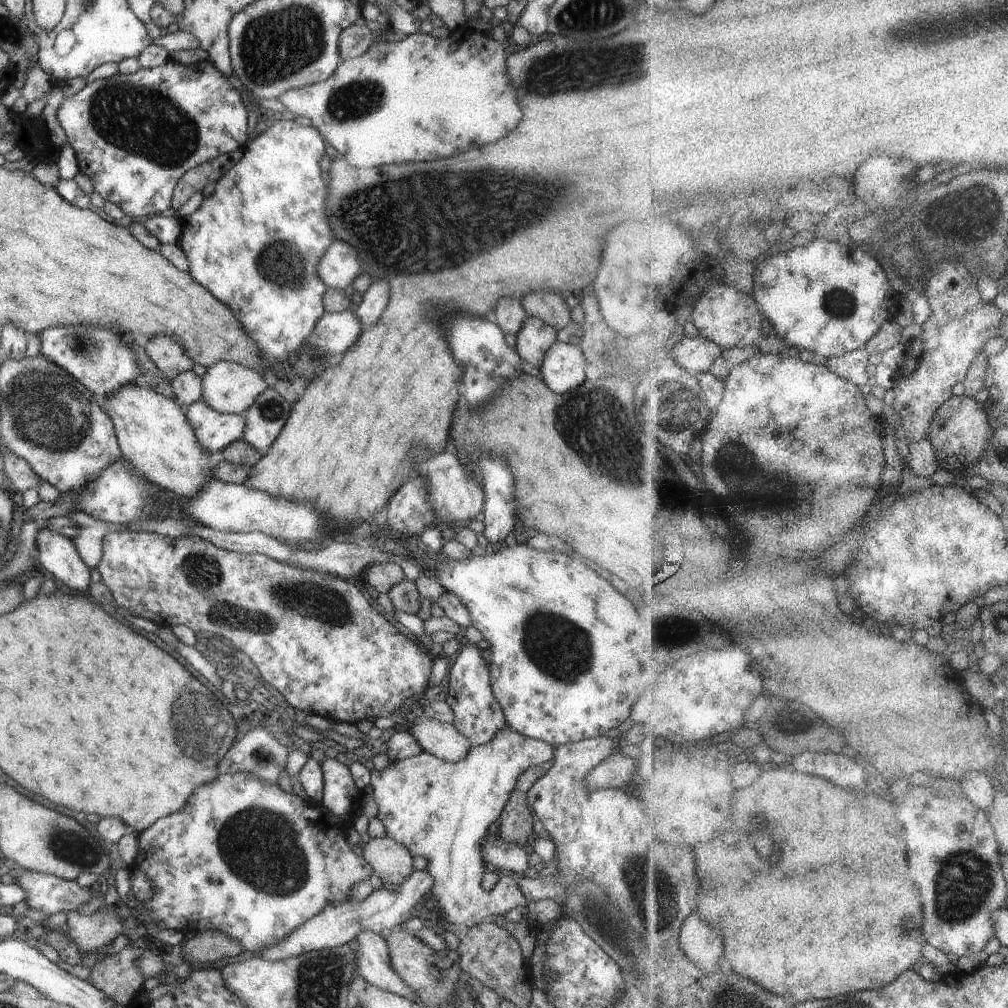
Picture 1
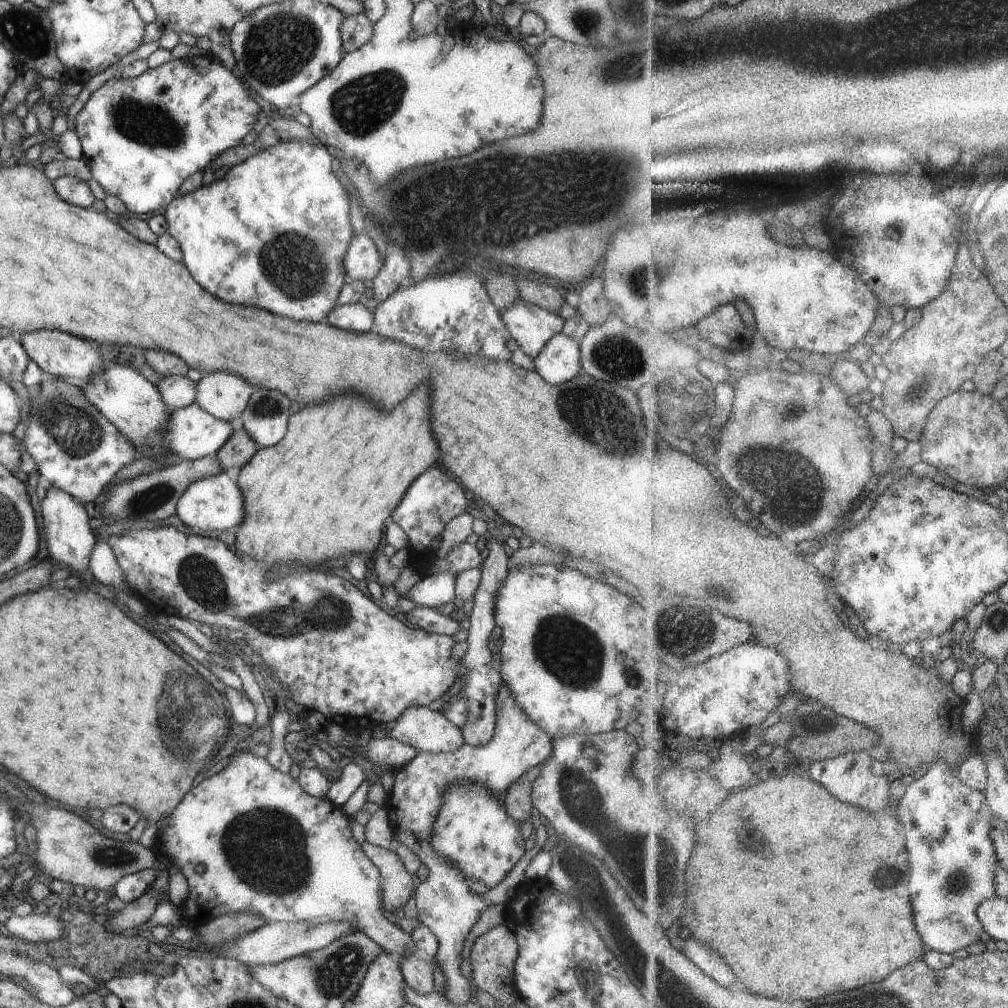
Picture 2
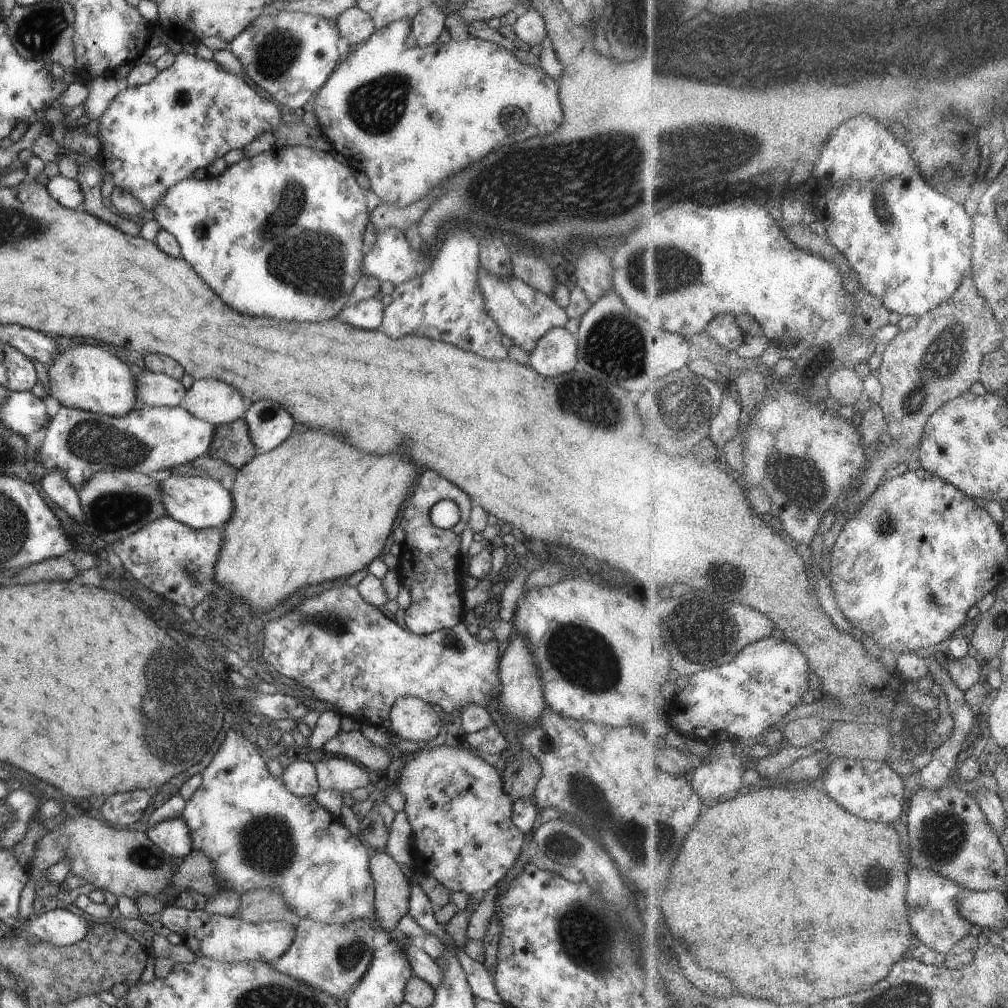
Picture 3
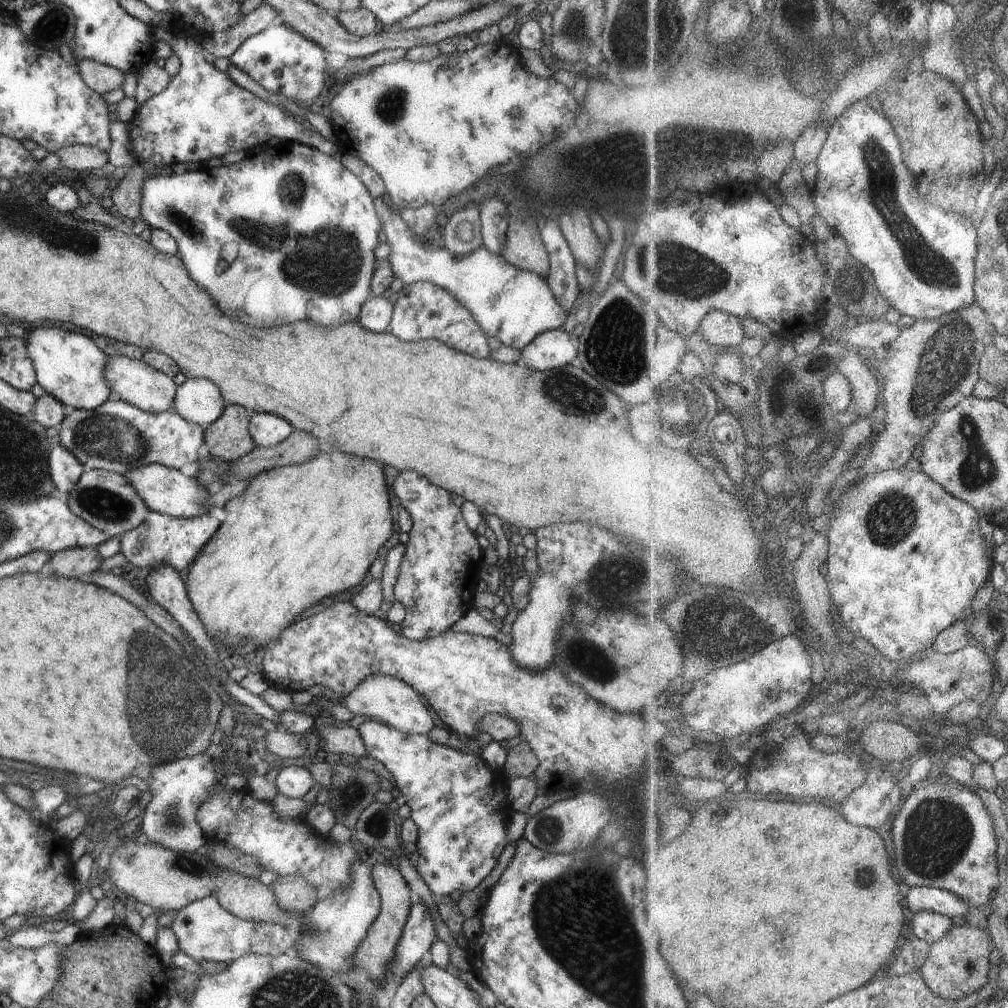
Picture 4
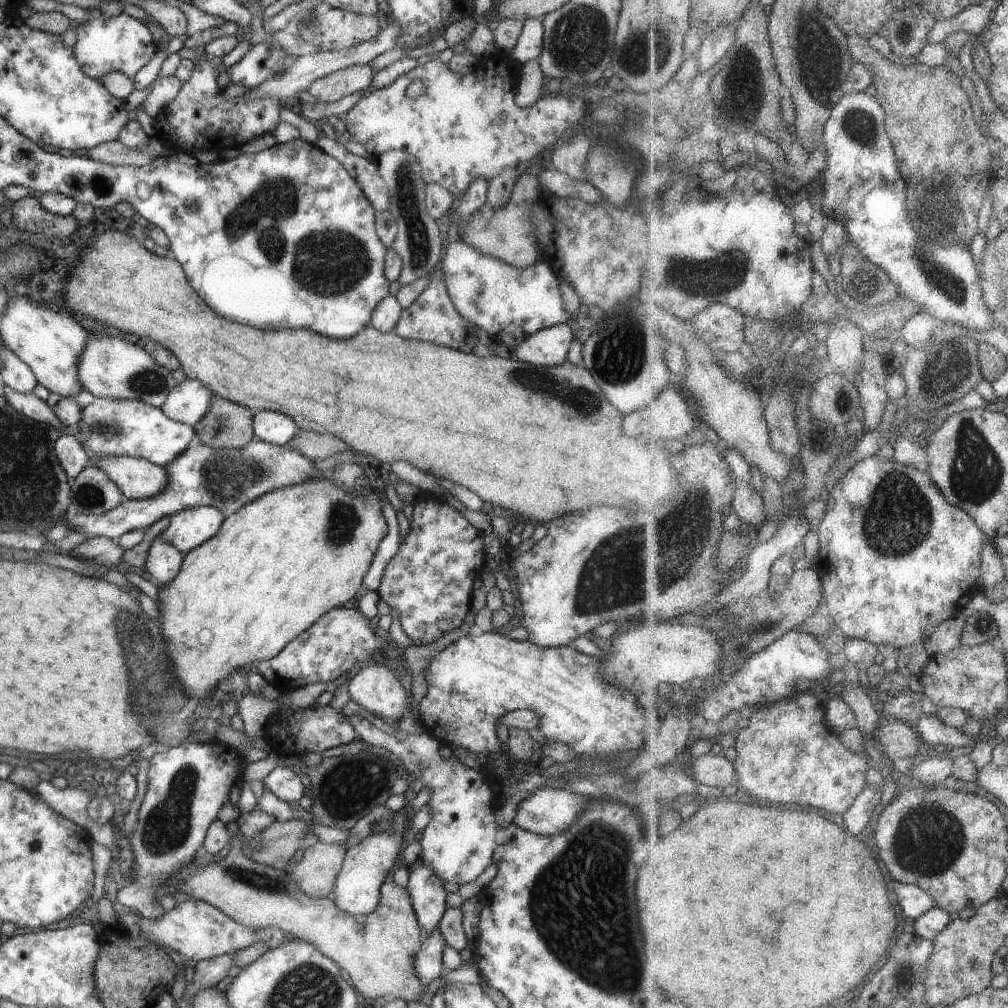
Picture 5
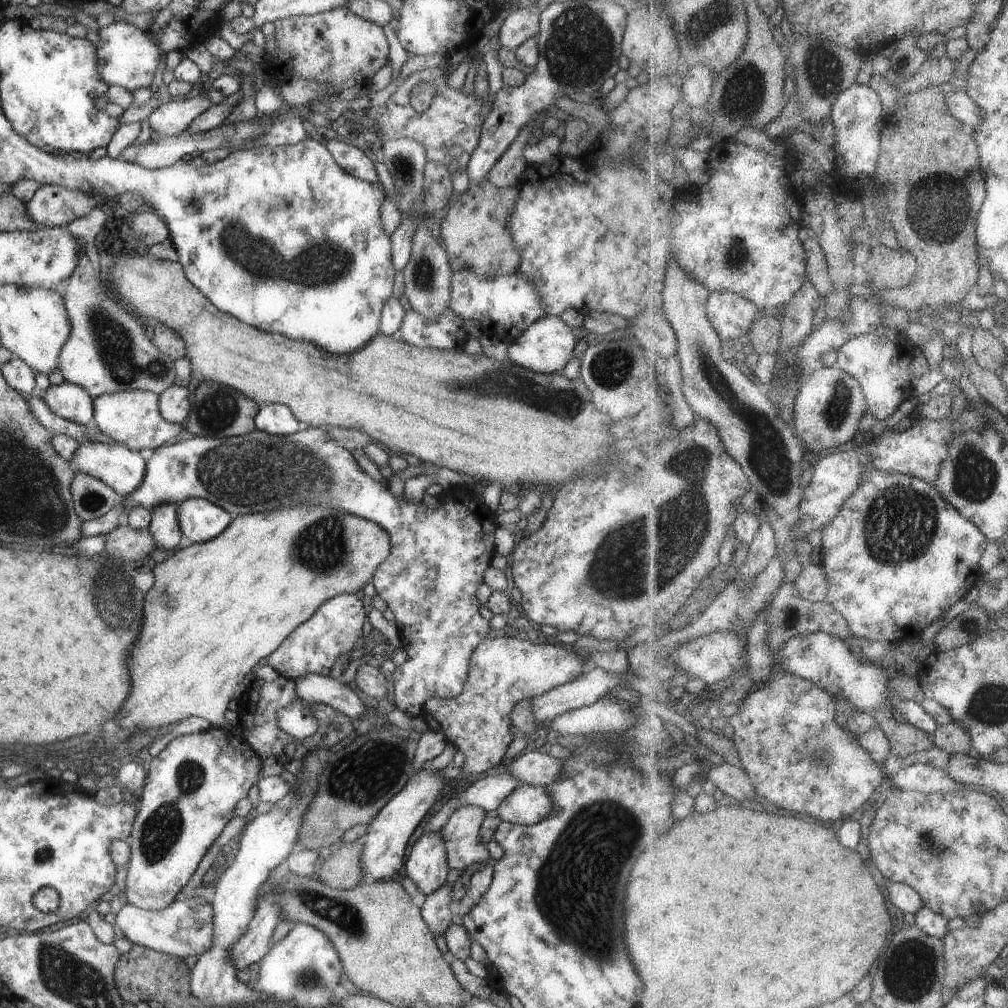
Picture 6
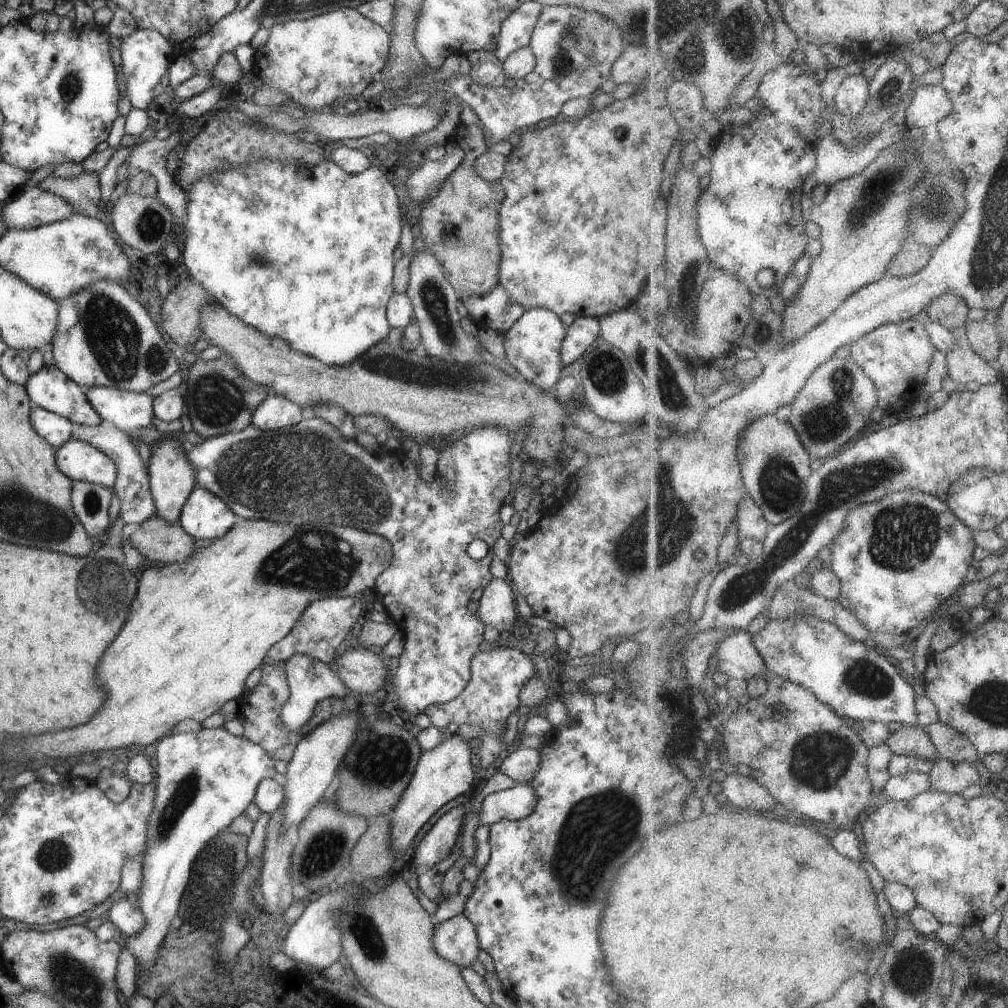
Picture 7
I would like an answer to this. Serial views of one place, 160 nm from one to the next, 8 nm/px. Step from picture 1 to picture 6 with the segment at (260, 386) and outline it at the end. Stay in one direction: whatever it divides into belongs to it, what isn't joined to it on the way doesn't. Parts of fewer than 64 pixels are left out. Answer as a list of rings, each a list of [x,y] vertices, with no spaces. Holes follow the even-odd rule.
[[[169,385],[158,394],[158,409],[163,420],[183,425],[189,414],[189,390],[187,386]]]

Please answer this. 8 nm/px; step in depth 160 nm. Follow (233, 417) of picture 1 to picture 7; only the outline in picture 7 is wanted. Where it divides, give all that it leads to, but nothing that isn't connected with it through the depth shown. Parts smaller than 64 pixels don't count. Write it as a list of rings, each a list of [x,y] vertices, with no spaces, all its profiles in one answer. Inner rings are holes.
[[[89,387],[85,398],[103,423],[131,433],[149,427],[154,416],[151,390],[128,392],[115,388]]]

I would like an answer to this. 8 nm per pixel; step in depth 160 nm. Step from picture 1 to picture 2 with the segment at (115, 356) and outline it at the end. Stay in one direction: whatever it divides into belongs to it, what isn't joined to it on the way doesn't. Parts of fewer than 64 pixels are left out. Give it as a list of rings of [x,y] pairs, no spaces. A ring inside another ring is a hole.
[[[35,330],[34,332],[17,337],[17,340],[23,344],[23,348],[25,348],[25,352],[27,352],[27,357],[32,360],[42,372],[47,372],[58,378],[67,379],[74,377],[89,382],[89,380],[93,380],[101,370],[105,370],[107,366],[107,362],[101,358],[101,353],[96,346],[97,342],[94,342],[95,346],[92,346],[91,342],[93,342],[93,340],[89,340],[89,338],[79,338],[79,336],[63,334],[63,332],[57,332],[57,330]]]

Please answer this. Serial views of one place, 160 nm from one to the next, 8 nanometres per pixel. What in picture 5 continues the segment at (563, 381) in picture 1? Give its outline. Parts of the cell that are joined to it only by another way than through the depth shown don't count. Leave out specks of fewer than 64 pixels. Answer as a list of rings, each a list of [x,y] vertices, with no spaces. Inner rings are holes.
[[[566,323],[549,325],[526,336],[513,350],[513,358],[548,367],[564,362],[574,332]]]

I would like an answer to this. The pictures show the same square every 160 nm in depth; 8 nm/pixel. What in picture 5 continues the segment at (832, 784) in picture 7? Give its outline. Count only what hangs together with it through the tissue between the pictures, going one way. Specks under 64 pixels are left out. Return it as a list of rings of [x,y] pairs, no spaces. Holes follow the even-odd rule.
[[[809,690],[793,693],[789,698],[757,708],[748,718],[750,723],[744,729],[736,729],[733,768],[745,792],[751,796],[771,800],[775,804],[801,804],[819,808],[827,814],[841,817],[853,806],[860,794],[868,786],[870,764],[855,751],[849,750],[830,726],[825,726],[828,710],[819,698]]]

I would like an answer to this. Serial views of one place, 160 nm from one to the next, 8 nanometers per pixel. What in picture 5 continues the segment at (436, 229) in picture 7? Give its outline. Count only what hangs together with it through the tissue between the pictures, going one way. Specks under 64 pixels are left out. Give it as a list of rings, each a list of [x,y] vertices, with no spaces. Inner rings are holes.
[[[521,174],[516,178],[507,204],[492,210],[487,203],[484,203],[464,220],[460,228],[460,236],[457,237],[482,255],[493,257],[518,269],[527,268],[540,260],[541,254],[528,219],[528,208],[538,199],[537,192],[539,192],[537,178],[531,174]]]

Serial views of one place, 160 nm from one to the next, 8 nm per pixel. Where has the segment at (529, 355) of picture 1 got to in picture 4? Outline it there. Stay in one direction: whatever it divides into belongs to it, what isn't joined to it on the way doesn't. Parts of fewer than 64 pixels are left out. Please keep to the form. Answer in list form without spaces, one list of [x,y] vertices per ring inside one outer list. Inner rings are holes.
[[[385,197],[372,202],[386,237],[385,243],[389,244],[385,262],[389,264],[393,278],[402,285],[426,281],[447,290],[471,312],[485,337],[495,336],[501,345],[521,351],[537,334],[560,329],[565,322],[567,311],[555,302],[546,278],[514,268],[500,254],[491,253],[481,245],[465,256],[453,256],[443,247],[432,250],[414,236]]]

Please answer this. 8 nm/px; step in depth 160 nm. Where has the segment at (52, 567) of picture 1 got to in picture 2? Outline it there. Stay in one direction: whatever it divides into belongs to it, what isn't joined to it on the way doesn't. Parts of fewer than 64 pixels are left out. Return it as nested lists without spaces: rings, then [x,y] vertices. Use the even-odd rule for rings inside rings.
[[[49,487],[36,514],[38,517],[42,517],[40,521],[43,525],[39,525],[39,534],[41,541],[45,543],[48,558],[65,564],[65,568],[68,568],[71,574],[75,570],[84,572],[88,568],[89,554],[91,554],[91,546],[93,546],[96,536],[91,534],[89,518],[87,518],[83,504],[69,494]]]

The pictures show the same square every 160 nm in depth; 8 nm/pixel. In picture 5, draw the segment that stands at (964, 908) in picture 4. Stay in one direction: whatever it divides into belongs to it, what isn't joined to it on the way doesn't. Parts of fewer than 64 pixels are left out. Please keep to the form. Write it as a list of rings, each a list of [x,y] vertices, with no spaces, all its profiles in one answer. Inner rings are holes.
[[[894,884],[894,894],[903,916],[915,921],[933,907],[937,907],[934,898],[921,890],[919,885]]]

